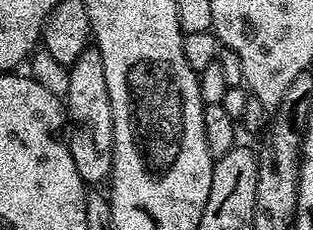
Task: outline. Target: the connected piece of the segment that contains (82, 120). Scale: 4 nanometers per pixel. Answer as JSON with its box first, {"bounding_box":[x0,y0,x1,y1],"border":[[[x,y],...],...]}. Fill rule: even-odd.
{"bounding_box":[65,46,113,186],"border":[[[89,46],[77,58],[77,62],[69,66],[71,72],[67,76],[67,96],[65,95],[65,112],[73,123],[79,127],[79,136],[69,140],[73,166],[77,166],[77,174],[81,174],[84,184],[94,186],[94,184],[106,185],[111,178],[111,167],[113,166],[113,106],[109,102],[109,86],[105,82],[105,66],[101,62],[99,49]]]}

